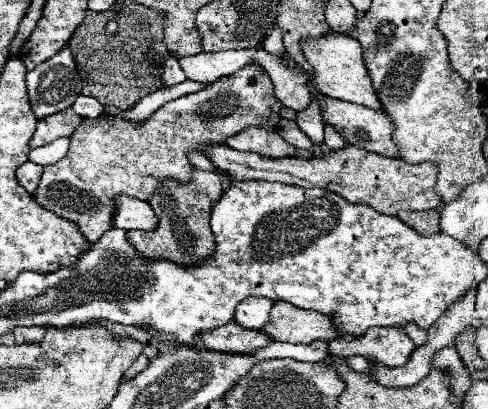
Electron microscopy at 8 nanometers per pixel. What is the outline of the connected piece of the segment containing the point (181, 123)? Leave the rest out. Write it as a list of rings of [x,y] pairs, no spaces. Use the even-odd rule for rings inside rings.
[[[248,64],[240,72],[220,78],[200,92],[186,94],[182,98],[164,104],[142,122],[132,122],[122,116],[108,116],[108,114],[102,114],[98,118],[84,118],[80,128],[72,134],[72,144],[68,154],[60,162],[44,168],[34,198],[46,210],[52,210],[62,218],[76,222],[82,234],[90,242],[98,242],[102,234],[112,228],[114,222],[112,212],[116,210],[116,198],[120,194],[148,202],[152,198],[152,192],[156,192],[156,188],[164,180],[180,180],[180,184],[186,184],[192,178],[188,176],[192,172],[180,172],[180,162],[188,152],[198,152],[196,148],[200,148],[200,154],[204,154],[204,146],[218,146],[218,144],[224,146],[226,138],[236,136],[248,126],[276,128],[280,122],[280,108],[282,104],[274,94],[272,80],[262,72],[258,64]]]

